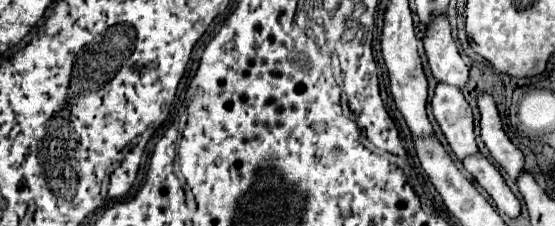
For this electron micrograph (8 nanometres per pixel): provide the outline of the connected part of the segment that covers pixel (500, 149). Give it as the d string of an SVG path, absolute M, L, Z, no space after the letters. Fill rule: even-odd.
M476 92L476 102L480 110L480 138L490 150L492 158L506 170L506 174L516 180L524 172L524 154L510 142L502 130L502 122L496 110L496 102L488 92Z

